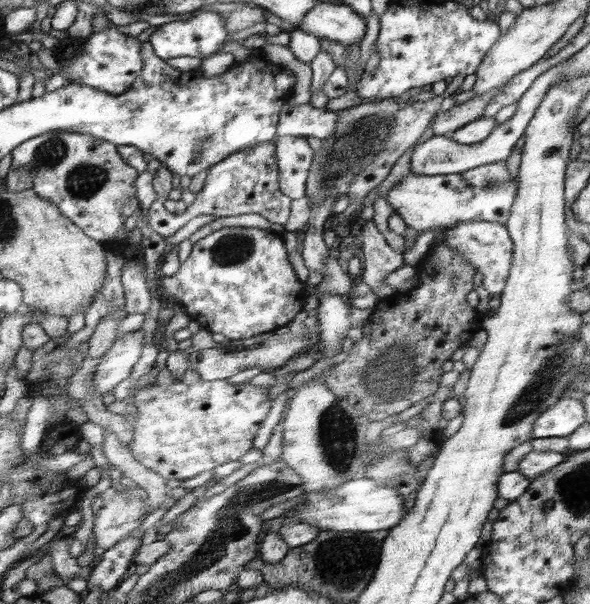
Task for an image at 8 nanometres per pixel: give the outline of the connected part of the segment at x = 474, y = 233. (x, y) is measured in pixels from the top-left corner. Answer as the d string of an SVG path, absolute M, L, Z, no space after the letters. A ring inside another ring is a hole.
M479 220L461 222L449 227L440 237L434 239L430 246L431 250L435 248L435 244L447 244L450 248L455 248L457 252L461 253L461 256L465 256L466 263L472 264L473 267L477 268L477 271L483 273L483 287L492 297L498 297L504 290L511 273L515 249L515 244L505 224ZM441 237L443 239L438 240Z

